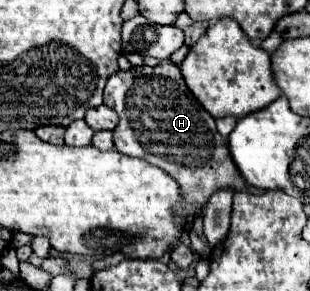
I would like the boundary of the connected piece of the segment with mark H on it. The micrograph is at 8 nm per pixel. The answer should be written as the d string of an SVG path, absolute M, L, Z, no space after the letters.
M165 60L155 68L139 66L131 68L129 72L113 74L105 86L105 104L119 114L119 124L113 130L115 148L125 156L147 160L149 164L165 170L173 180L179 182L181 206L177 206L177 214L181 214L181 218L195 218L205 208L211 194L215 194L217 190L247 190L245 178L237 174L237 166L233 166L233 158L229 158L229 140L225 140L217 132L215 118L205 112L195 96L189 92L177 64Z

